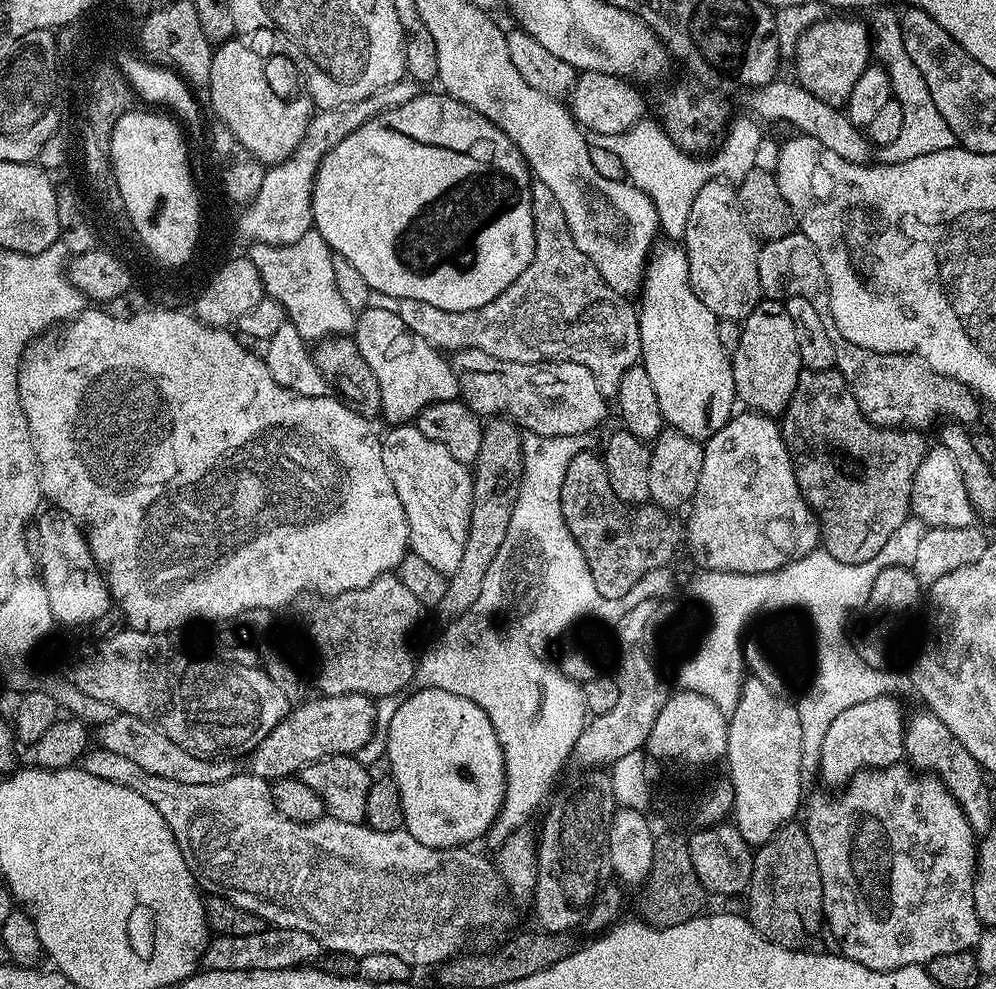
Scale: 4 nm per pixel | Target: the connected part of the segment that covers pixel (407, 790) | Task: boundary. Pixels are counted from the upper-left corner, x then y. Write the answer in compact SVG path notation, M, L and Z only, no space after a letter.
M426 688L407 695L402 706L396 710L394 718L390 720L386 764L392 767L390 776L396 781L397 788L401 790L401 806L404 810L403 831L410 833L414 838L418 838L418 842L422 842L422 846L463 848L475 845L474 842L479 836L487 837L491 833L492 826L496 823L500 813L500 807L504 805L504 755L502 754L500 739L486 714L486 710L482 710L482 706L478 706L470 698L450 694L450 690L442 690L441 688Z

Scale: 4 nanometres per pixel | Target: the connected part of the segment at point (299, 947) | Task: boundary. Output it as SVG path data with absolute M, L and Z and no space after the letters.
M266 926L258 934L213 935L204 951L202 964L207 970L286 970L315 965L320 955L321 946L314 938L310 938L310 934L302 934L302 930Z

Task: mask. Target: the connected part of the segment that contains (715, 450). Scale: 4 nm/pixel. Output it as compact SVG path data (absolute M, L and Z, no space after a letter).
M744 410L733 415L731 420L722 426L722 430L714 433L710 439L703 441L704 457L702 458L702 478L698 478L698 490L692 496L688 520L686 516L686 552L693 556L701 565L701 569L710 571L730 571L738 574L762 575L764 572L774 572L786 566L792 560L800 559L804 555L809 555L818 548L820 544L820 523L816 521L816 516L812 508L808 505L798 482L794 478L794 466L790 462L790 454L784 445L784 434L781 425L771 416L762 416L759 412Z

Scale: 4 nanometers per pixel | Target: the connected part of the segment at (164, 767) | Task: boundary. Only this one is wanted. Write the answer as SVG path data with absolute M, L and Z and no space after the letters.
M118 714L110 722L99 725L99 747L114 750L114 754L122 754L122 758L130 758L130 762L142 766L146 774L154 774L158 778L170 778L174 782L187 784L220 784L224 780L237 775L233 761L228 758L218 760L203 760L170 742L166 734L162 734L153 723L148 723L142 718L134 718Z

